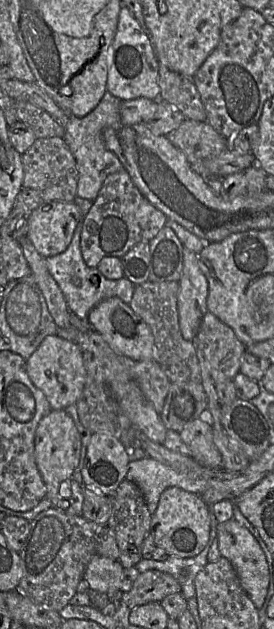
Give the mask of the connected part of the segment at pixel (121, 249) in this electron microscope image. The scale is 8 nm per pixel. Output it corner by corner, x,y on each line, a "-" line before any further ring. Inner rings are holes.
126,169
113,173
104,180
83,219
80,248
84,262
95,268
104,257
122,258
135,244
149,243
166,222
167,216
141,194

